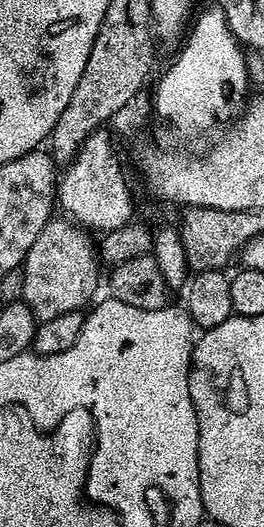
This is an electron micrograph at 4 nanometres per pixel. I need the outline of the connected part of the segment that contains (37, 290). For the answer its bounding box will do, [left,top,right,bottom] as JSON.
[21,217,101,321]

